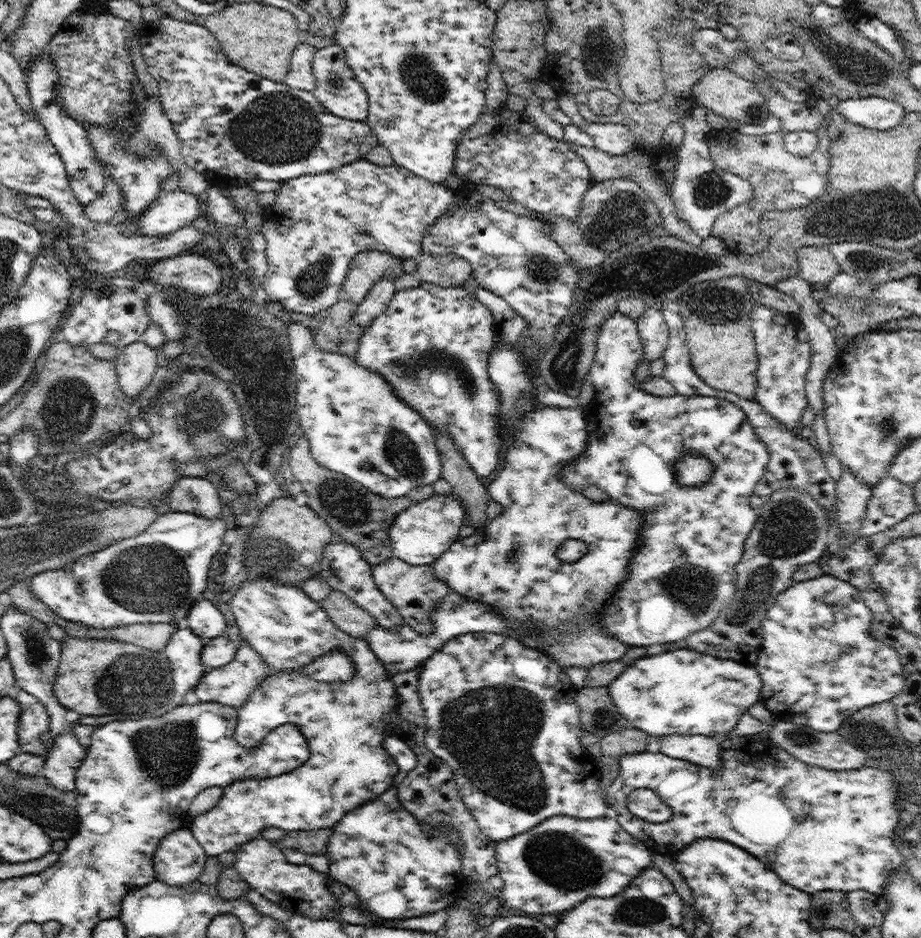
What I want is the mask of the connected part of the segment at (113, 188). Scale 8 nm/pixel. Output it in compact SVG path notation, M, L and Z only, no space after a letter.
M106 173L104 194L102 198L90 204L84 204L86 216L91 221L108 223L112 216L123 208L123 196L120 187Z

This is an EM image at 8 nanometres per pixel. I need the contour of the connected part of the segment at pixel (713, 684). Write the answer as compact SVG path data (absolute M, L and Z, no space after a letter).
M680 648L638 658L608 687L612 702L626 719L628 728L639 728L657 739L671 734L704 735L713 736L721 743L736 728L742 714L759 704L762 681L755 666Z

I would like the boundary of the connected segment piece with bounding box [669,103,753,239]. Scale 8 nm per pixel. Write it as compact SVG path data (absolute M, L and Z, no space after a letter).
M697 103L681 118L680 123L685 133L674 153L676 178L669 195L674 201L677 217L686 222L700 238L705 239L712 235L716 218L753 197L753 186L745 178L717 167L712 160L707 141L712 128L707 125L704 107Z

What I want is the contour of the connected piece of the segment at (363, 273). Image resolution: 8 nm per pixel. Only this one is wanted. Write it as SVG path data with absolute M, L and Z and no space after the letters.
M364 250L352 258L339 292L339 301L359 305L381 278L405 274L402 259L391 252Z

